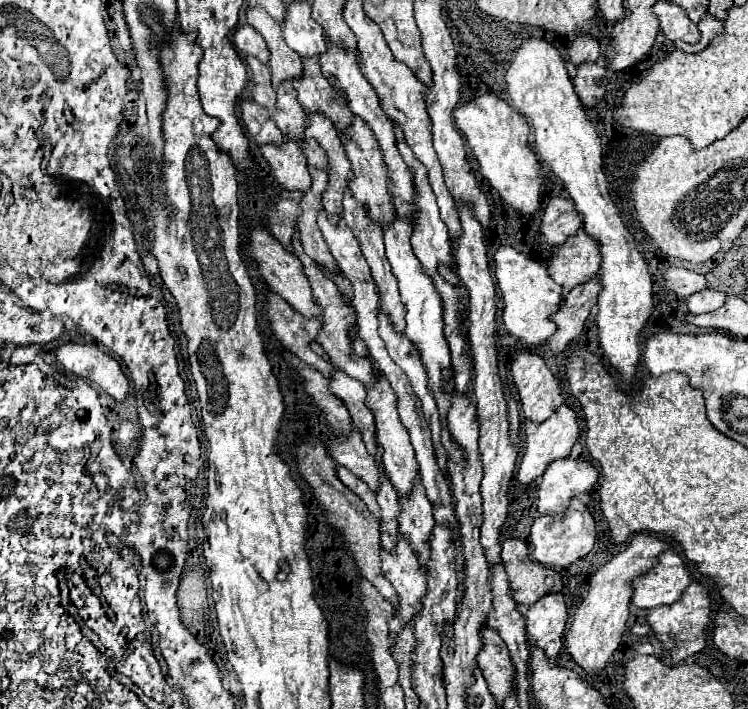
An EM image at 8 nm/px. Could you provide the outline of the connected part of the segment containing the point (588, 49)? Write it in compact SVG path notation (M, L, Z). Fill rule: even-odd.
M577 36L571 42L571 50L569 50L569 58L573 62L573 66L585 64L585 62L597 62L601 54L599 48L599 40L593 36Z

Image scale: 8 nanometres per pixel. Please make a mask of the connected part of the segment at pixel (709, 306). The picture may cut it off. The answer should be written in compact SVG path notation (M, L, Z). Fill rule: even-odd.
M705 288L693 296L687 298L687 308L691 314L707 314L707 312L715 312L717 308L721 308L725 304L727 294L719 292L719 290L711 290Z

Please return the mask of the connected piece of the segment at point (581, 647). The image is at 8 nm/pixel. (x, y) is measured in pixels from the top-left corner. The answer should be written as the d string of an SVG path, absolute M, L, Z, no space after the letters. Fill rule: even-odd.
M637 532L631 536L631 540L627 542L627 546L621 552L617 552L605 566L601 566L591 576L589 594L579 604L579 608L573 616L571 628L565 636L569 654L587 674L595 674L595 672L603 670L609 656L619 648L623 630L625 630L625 622L629 618L629 604L633 598L633 582L639 576L643 576L645 572L649 572L659 562L659 554L669 548L671 548L669 542L665 542L653 534L647 534L647 532Z

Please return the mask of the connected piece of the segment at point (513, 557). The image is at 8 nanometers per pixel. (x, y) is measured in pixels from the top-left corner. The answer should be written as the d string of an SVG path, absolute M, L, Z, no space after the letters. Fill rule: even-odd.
M505 540L501 558L517 604L533 604L545 594L561 592L563 582L559 572L531 560L523 540Z

